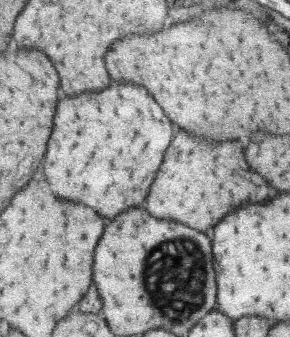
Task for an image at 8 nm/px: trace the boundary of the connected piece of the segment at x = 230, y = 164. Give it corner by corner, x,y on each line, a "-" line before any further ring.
180,131
172,139
160,171
152,183
150,195
146,199
146,211
152,217
174,219
206,233
240,205
264,203
274,197
274,193
274,187
270,187
264,177
252,173
252,169
244,161
240,143
212,145

